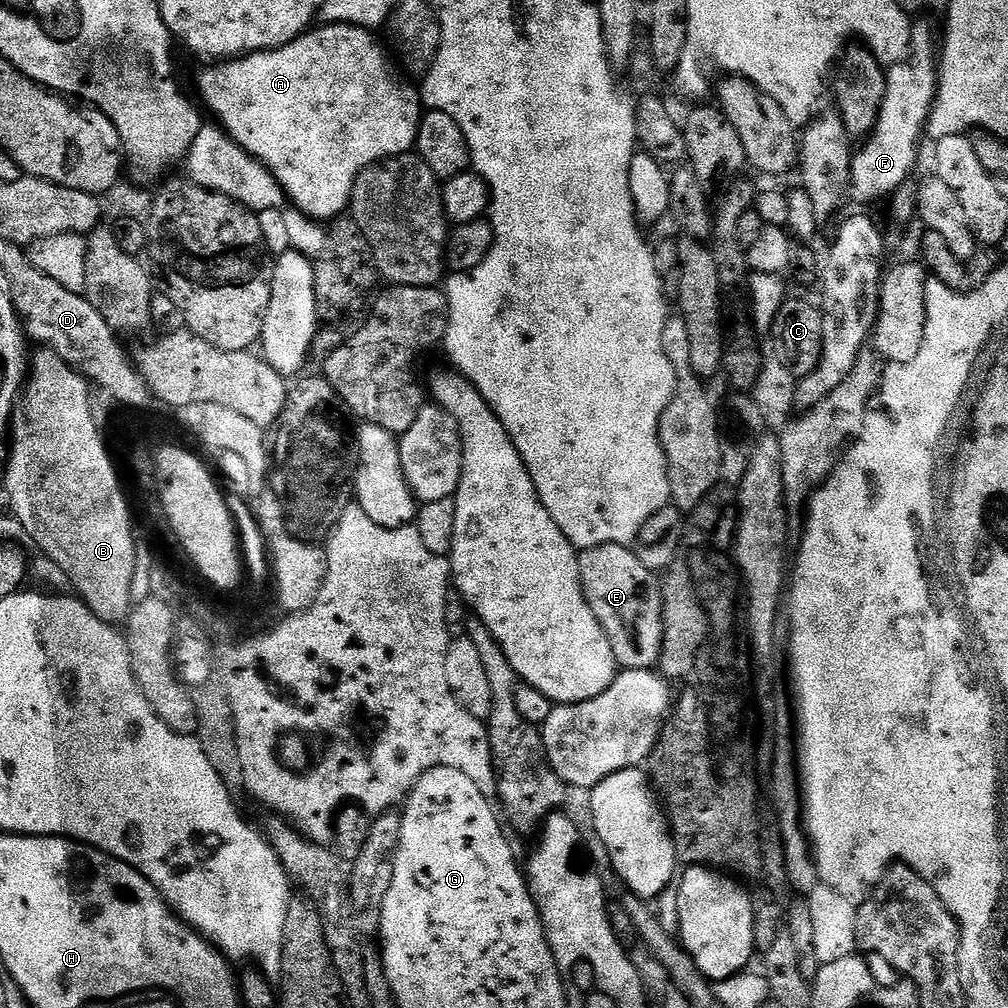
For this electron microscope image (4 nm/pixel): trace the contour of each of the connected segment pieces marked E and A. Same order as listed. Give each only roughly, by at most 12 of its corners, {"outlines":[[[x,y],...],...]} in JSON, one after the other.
{"outlines":[[[635,551],[579,553],[584,597],[621,669],[655,669],[661,581]],[[375,31],[211,65],[203,107],[309,220],[411,153],[422,96]]]}

